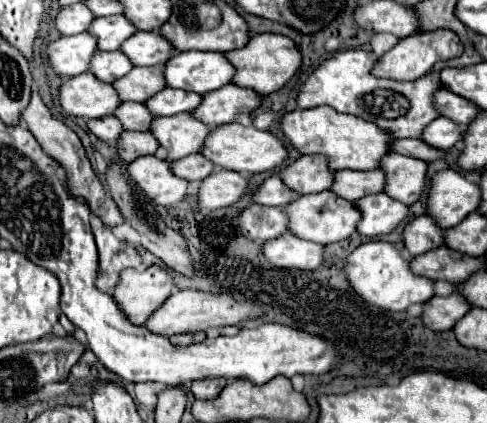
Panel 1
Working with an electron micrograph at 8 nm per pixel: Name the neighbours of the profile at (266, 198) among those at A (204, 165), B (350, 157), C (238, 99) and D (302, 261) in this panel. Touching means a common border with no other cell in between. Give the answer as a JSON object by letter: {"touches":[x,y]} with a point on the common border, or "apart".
{"A":"apart","B":"apart","C":"apart","D":"apart"}

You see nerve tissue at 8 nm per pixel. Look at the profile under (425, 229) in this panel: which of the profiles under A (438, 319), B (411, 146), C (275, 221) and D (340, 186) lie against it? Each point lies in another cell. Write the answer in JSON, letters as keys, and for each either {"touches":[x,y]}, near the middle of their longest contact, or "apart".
{"A":"apart","B":"apart","C":"apart","D":"apart"}

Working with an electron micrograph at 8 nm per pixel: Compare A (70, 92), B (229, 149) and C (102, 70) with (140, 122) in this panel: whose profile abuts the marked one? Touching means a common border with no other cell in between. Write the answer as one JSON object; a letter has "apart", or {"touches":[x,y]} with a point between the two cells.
{"A":{"touches":[116,107]},"B":"apart","C":"apart"}

